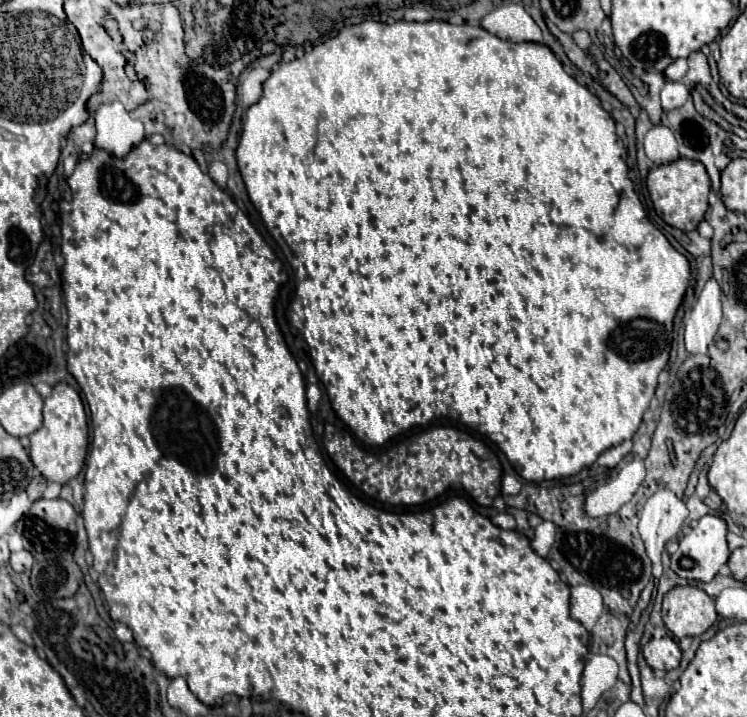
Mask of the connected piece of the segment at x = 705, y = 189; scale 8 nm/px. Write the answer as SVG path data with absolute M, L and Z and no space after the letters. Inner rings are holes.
M682 157L674 163L654 167L648 173L646 185L648 185L648 191L650 191L650 199L654 203L654 209L658 211L658 215L668 225L688 233L688 231L694 231L696 225L704 219L706 209L708 209L710 177L704 169L704 165L700 165L700 161L690 161L690 159Z

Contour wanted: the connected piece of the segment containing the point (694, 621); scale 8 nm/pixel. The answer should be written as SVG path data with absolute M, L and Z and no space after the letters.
M686 585L674 587L664 595L662 619L672 635L682 639L702 635L716 623L718 615L714 609L714 599L706 595L706 591Z

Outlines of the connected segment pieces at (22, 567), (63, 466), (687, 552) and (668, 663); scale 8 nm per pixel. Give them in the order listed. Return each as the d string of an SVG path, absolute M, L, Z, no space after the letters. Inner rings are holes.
M18 551L18 553L12 553L10 563L12 563L12 569L14 569L14 571L30 573L32 563L34 563L34 557L32 557L28 551Z
M58 383L52 389L52 395L44 399L44 423L30 435L30 459L34 467L48 479L60 485L66 485L74 479L82 467L88 453L88 423L80 395L66 383Z
M704 515L696 527L692 527L682 539L678 551L672 555L672 571L688 581L702 581L708 583L716 577L718 569L728 561L730 551L726 545L726 521L716 515Z
M662 637L662 639L652 639L644 647L644 657L652 669L670 671L670 669L676 669L680 665L682 651L672 637Z

